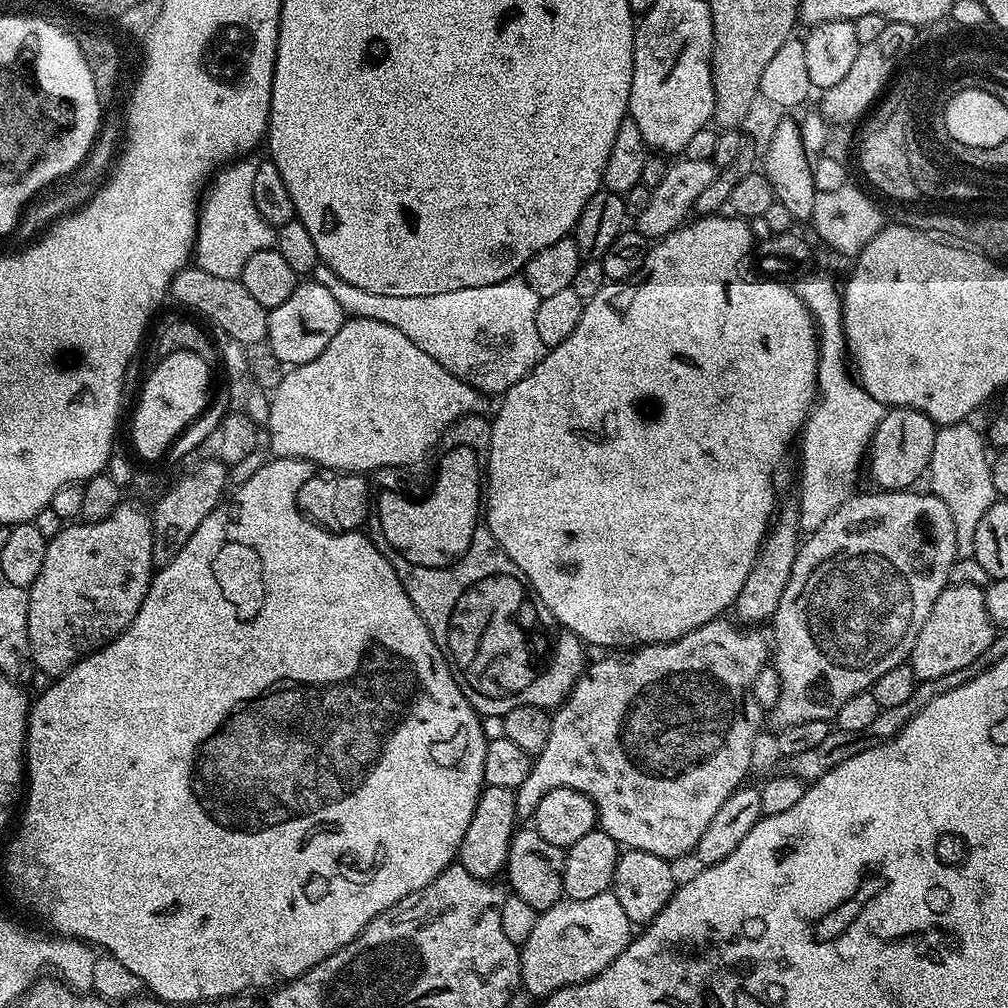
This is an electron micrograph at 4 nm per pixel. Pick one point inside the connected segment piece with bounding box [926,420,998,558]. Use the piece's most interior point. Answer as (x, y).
(959, 472)

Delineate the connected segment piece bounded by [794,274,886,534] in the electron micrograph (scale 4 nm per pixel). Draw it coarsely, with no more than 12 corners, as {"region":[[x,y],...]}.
{"region":[[794,287],[818,329],[801,533],[853,495],[886,406],[850,371],[842,288]]}

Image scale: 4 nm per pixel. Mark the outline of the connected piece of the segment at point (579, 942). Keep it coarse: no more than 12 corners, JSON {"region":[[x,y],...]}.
{"region":[[611,890],[543,909],[520,948],[523,991],[593,980],[634,925]]}

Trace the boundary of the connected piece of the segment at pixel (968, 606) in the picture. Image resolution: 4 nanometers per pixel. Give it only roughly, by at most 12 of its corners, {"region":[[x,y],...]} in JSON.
{"region":[[949,584],[918,630],[917,681],[972,668],[998,635],[985,589]]}

